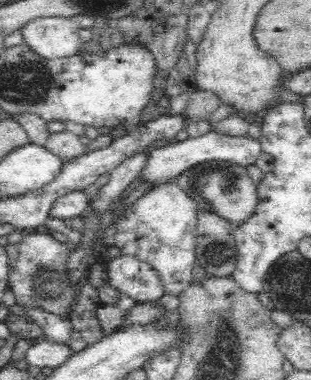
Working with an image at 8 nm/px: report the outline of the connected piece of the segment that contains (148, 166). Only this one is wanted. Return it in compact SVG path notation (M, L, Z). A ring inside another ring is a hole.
M210 130L199 137L188 137L186 140L173 140L168 143L161 143L151 147L151 152L146 160L145 166L141 169L140 176L143 181L149 182L149 186L159 186L165 182L174 182L177 176L195 165L214 160L229 161L229 163L241 166L254 164L259 158L262 148L259 139L250 136L227 136Z

